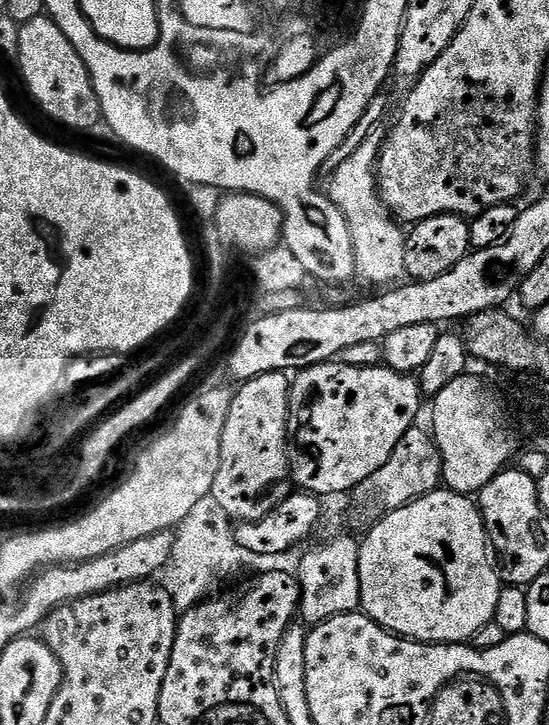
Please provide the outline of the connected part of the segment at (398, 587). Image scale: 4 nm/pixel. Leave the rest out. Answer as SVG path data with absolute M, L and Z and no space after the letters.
M435 490L384 515L369 528L372 529L368 537L360 544L360 608L375 624L422 644L462 644L472 641L482 626L495 621L502 576L494 563L475 499L458 492Z

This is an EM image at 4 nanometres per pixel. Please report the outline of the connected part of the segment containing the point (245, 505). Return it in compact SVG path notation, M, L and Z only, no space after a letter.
M271 372L245 380L235 389L230 414L226 414L226 426L222 426L218 474L211 494L234 522L255 522L266 518L293 495L293 485L288 481L289 387L290 380L285 373Z

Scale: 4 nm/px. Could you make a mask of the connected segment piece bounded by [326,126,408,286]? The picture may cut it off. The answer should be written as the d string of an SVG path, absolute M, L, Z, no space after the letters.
M383 127L370 130L362 146L358 146L358 150L354 150L354 154L350 154L350 158L346 158L342 166L338 166L338 170L330 173L329 180L332 181L329 182L328 188L326 187L326 195L341 211L349 226L356 276L359 279L369 280L372 284L380 284L376 286L392 286L403 281L406 276L408 237L405 229L400 229L403 227L384 207L384 198L378 187L378 165L385 139L386 132Z

